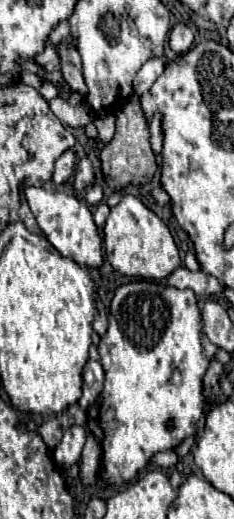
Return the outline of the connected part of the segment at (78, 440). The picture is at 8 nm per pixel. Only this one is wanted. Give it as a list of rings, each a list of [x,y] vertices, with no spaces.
[[[70,426],[64,432],[62,442],[52,452],[56,464],[60,464],[62,468],[70,468],[72,464],[76,464],[80,460],[80,452],[84,448],[84,440],[86,440],[84,428],[82,426]]]

